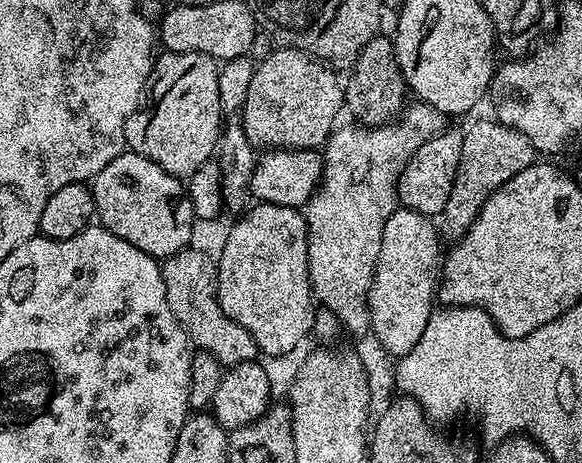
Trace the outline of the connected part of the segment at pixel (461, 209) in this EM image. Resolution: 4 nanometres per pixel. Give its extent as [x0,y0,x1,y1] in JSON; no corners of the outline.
[442,118,538,240]

